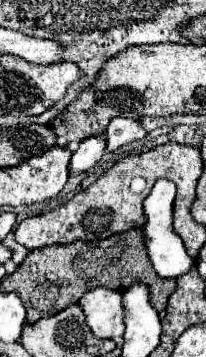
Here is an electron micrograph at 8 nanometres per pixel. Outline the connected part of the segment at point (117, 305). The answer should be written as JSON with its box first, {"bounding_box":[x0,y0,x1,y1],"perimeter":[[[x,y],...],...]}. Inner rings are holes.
{"bounding_box":[79,288,125,340],"perimeter":[[[95,288],[83,294],[79,306],[85,312],[87,324],[97,338],[121,340],[125,334],[123,294],[109,288]]]}

